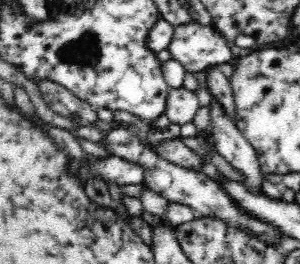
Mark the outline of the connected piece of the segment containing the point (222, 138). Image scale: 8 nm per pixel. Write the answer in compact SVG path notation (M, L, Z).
M217 98L210 102L211 125L210 132L214 149L223 156L237 172L245 176L241 184L250 192L261 192L264 174L261 171L257 152L244 133L237 128L233 118L229 116L223 106L219 106Z

